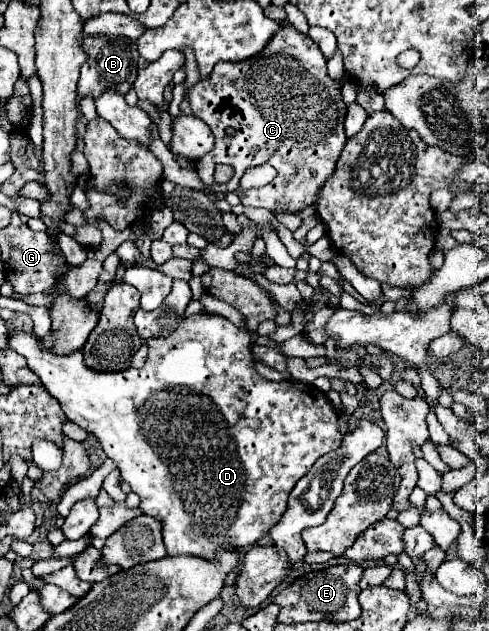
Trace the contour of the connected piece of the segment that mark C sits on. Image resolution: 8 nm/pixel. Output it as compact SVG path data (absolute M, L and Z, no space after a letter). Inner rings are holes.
M286 24L278 36L270 40L270 46L262 50L258 58L250 58L250 62L222 62L212 70L210 78L196 82L188 90L188 100L192 106L192 114L208 124L216 142L210 154L202 156L196 164L200 180L214 190L216 194L226 194L238 190L240 178L246 168L256 164L272 164L278 170L278 176L266 184L264 188L250 188L240 192L240 200L244 206L266 208L270 212L286 210L300 212L302 208L314 204L318 190L324 186L326 178L334 172L336 160L346 144L346 136L342 134L342 114L346 112L346 104L340 96L340 86L328 78L326 60L320 48L304 34L296 32L290 24ZM216 164L230 164L234 168L234 176L226 184L218 184L214 180Z

